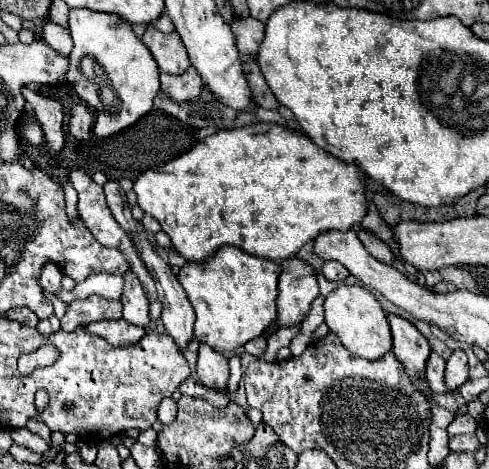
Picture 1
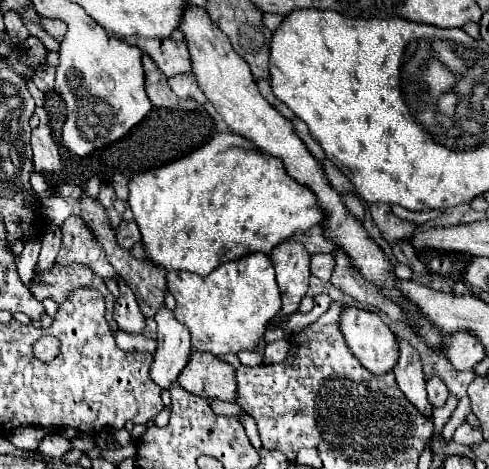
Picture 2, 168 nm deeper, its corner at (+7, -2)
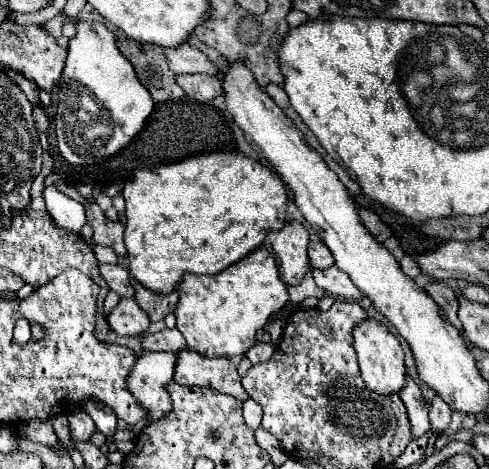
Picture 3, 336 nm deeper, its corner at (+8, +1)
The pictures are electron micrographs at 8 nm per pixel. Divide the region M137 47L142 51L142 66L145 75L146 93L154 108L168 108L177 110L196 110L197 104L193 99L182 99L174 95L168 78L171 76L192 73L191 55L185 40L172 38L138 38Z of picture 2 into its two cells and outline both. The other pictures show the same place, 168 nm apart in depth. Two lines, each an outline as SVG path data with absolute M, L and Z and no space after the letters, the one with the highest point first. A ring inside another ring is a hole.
M138 38L137 47L142 53L151 56L156 67L165 76L192 73L191 55L185 40L172 38Z
M142 54L142 66L145 75L146 93L154 108L168 108L177 110L196 110L197 104L193 99L182 99L174 95L168 82L168 77L156 67L151 56Z

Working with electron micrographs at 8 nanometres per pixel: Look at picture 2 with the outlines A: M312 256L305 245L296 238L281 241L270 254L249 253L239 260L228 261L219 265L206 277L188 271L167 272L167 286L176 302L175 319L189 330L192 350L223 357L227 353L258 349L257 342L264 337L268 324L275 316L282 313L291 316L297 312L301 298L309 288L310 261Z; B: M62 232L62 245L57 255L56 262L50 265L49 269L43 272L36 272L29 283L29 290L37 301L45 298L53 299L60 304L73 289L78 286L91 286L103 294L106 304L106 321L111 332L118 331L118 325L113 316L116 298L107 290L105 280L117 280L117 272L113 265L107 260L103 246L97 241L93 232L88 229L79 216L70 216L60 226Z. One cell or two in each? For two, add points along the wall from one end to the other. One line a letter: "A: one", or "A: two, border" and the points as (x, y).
A: two, border (268, 254), (267, 256), (275, 272), (275, 280), (281, 299), (279, 310), (281, 312)
B: two, border (56, 262), (66, 264), (76, 261), (82, 263), (104, 280)

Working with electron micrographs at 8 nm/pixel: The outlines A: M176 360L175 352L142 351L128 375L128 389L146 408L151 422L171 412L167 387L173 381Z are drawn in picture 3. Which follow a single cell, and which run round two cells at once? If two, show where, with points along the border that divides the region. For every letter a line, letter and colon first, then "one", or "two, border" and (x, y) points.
A: one

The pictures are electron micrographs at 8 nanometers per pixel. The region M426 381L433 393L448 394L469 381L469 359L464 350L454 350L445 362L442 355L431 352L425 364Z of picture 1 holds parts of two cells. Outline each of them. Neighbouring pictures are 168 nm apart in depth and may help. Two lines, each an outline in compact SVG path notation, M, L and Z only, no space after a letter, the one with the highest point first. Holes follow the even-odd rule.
M454 350L445 362L445 386L449 392L456 391L469 381L469 359L464 350Z
M431 352L428 356L427 364L425 364L425 376L423 379L430 385L434 394L449 393L447 386L445 386L444 372L444 358L436 352Z

